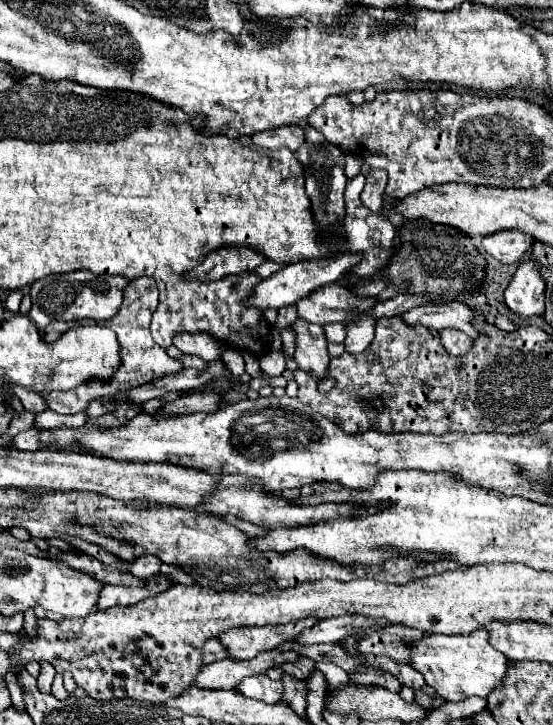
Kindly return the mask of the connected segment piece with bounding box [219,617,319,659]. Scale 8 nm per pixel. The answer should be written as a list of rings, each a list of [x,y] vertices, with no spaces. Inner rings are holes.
[[[307,617],[303,621],[287,625],[239,627],[237,631],[225,631],[225,635],[221,635],[219,639],[229,649],[233,659],[253,659],[263,651],[273,651],[279,645],[293,641],[303,633],[303,629],[311,629],[317,621],[317,617]]]

